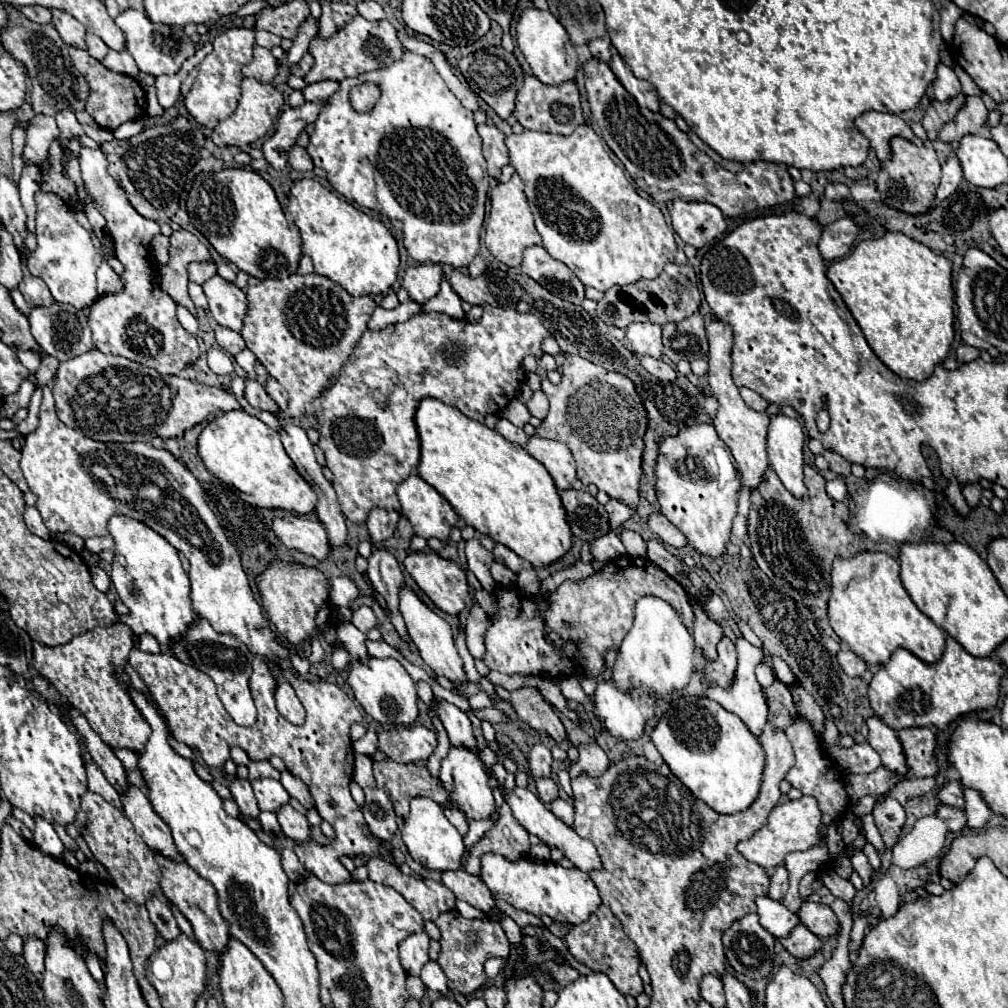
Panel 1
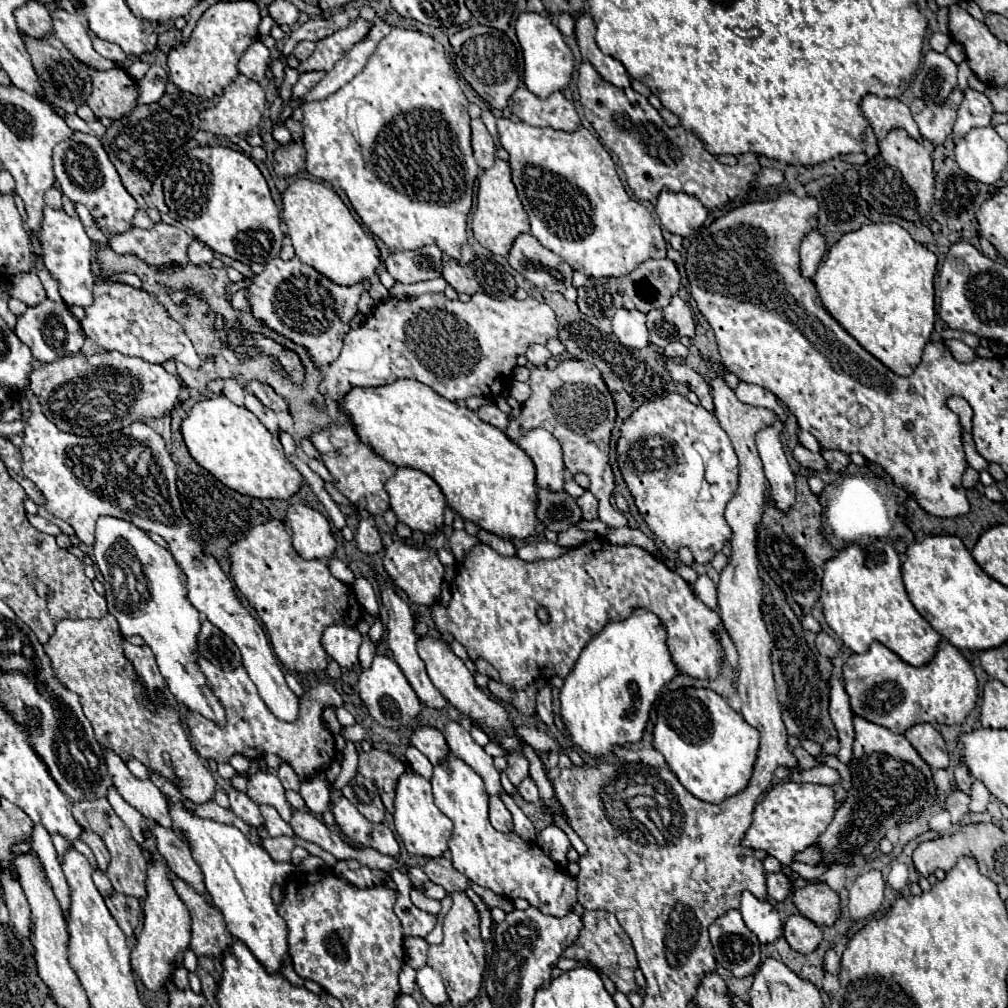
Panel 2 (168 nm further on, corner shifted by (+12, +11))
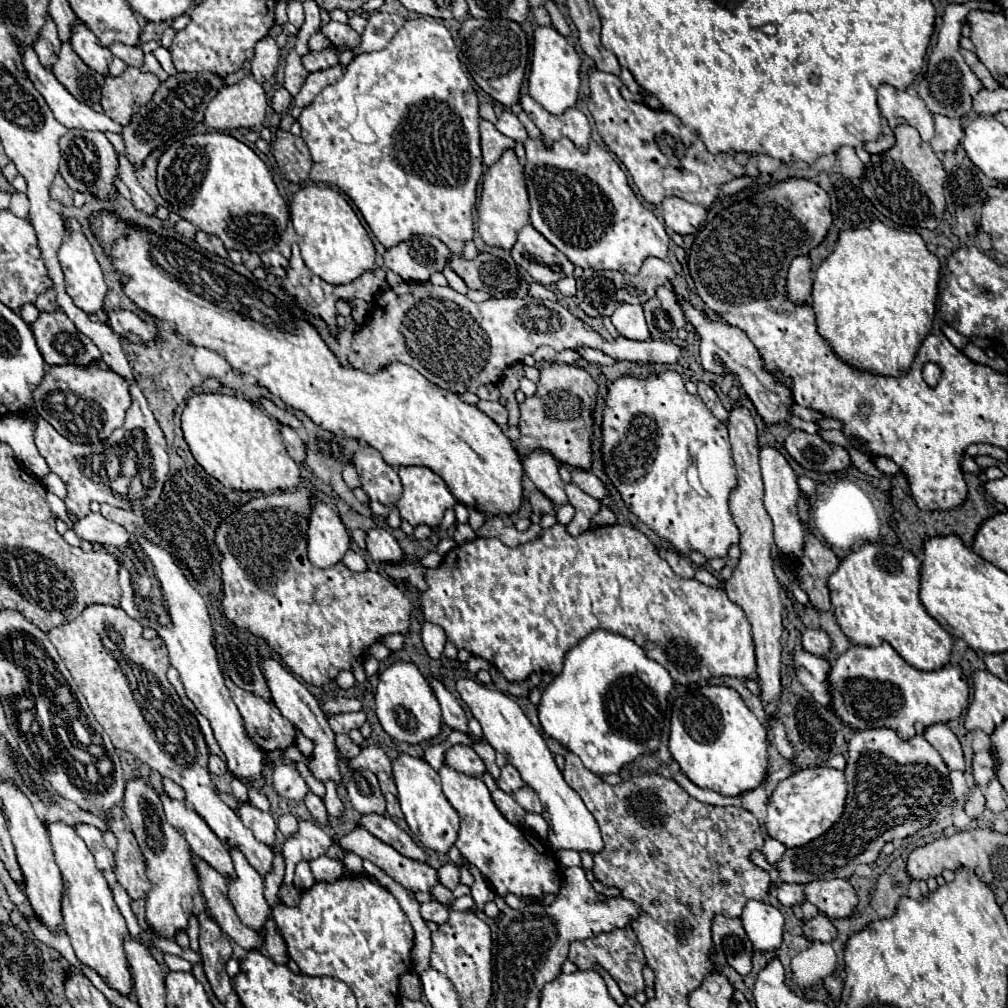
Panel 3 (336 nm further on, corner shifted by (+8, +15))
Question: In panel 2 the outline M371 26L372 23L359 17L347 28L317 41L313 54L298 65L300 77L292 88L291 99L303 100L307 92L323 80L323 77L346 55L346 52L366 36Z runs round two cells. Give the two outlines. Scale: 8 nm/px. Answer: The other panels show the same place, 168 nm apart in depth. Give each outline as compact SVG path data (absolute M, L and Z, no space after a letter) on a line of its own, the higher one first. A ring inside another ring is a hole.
M359 17L347 28L317 41L313 54L298 65L298 72L330 72L336 63L346 55L346 52L366 36L371 26L372 23Z
M312 71L312 72L303 72L300 73L298 77L298 82L294 84L292 88L291 99L295 101L303 100L303 97L307 96L307 92L310 92L311 89L314 89L315 84L321 82L323 77L325 77L327 72L324 71Z

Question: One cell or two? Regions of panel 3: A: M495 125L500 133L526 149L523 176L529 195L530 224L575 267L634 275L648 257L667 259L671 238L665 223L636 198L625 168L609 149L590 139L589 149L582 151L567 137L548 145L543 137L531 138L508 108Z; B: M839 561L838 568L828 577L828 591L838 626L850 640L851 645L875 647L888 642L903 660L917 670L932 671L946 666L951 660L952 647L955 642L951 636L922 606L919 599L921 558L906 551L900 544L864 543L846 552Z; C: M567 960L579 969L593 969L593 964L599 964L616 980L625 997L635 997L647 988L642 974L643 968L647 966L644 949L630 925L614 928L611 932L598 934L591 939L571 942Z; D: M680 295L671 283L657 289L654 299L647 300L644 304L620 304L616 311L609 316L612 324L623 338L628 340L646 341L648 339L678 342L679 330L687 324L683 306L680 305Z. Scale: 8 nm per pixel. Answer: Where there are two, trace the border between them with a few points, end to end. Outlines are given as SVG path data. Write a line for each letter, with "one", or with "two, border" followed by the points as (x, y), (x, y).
A: one
B: one
C: one
D: two, border (643, 304), (644, 319), (651, 338)

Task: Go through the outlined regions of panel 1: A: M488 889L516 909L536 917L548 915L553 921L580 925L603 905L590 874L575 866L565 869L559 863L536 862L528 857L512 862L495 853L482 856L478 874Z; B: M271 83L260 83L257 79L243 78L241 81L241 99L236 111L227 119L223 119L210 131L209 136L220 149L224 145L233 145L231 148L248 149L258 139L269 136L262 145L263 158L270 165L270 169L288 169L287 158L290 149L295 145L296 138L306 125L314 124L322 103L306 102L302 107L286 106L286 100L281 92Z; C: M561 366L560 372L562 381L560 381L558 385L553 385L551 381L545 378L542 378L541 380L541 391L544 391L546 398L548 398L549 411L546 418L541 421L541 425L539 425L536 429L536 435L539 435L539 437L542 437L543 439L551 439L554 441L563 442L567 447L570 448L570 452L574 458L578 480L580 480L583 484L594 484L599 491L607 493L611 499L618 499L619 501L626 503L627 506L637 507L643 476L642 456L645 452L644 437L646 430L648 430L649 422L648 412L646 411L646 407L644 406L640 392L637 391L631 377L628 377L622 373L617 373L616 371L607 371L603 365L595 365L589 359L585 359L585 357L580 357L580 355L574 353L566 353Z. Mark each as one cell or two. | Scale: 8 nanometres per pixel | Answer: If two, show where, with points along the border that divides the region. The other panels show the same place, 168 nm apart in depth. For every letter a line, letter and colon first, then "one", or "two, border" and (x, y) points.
A: one
B: two, border (286, 106), (278, 114), (272, 131), (267, 135)
C: one

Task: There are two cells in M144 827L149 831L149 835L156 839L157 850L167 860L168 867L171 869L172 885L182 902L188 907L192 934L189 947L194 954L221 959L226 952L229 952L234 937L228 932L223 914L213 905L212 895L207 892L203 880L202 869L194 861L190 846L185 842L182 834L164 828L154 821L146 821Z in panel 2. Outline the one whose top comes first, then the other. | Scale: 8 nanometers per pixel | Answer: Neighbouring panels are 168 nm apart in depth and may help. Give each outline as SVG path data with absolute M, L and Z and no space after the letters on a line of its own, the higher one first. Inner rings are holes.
M146 821L144 827L149 831L149 835L156 839L157 850L167 860L171 873L176 874L186 884L190 884L208 904L213 905L212 895L207 892L203 880L202 869L194 861L191 848L182 834L164 828L154 821Z
M171 873L170 878L190 913L192 937L189 947L194 954L221 959L229 952L234 941L223 920L223 914L176 874Z

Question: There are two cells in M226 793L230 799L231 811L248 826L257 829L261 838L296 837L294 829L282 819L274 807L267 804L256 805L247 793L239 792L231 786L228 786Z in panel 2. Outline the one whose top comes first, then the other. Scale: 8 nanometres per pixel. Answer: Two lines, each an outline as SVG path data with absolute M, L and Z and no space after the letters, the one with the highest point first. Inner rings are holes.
M228 786L226 790L227 796L230 799L230 809L236 816L239 816L248 826L255 829L264 827L264 817L260 814L259 805L256 805L247 793L239 792Z
M267 804L259 805L260 814L264 817L264 827L257 829L261 838L275 838L277 836L296 837L294 829L278 814L274 807Z

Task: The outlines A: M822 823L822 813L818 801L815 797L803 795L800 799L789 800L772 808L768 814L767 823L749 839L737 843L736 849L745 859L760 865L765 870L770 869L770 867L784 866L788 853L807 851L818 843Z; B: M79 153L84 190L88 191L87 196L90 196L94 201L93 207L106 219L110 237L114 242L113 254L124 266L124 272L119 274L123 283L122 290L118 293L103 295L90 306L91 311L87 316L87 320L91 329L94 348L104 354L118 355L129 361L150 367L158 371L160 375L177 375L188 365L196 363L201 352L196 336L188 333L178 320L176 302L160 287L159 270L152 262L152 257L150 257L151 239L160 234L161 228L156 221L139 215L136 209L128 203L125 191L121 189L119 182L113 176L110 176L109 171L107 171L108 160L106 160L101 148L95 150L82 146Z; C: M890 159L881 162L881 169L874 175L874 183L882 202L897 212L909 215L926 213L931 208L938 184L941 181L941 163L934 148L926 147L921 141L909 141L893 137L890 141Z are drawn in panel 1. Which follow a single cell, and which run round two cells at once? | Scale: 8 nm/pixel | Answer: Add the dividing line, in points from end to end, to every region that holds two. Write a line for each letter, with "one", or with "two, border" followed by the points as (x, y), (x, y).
A: one
B: one
C: one

